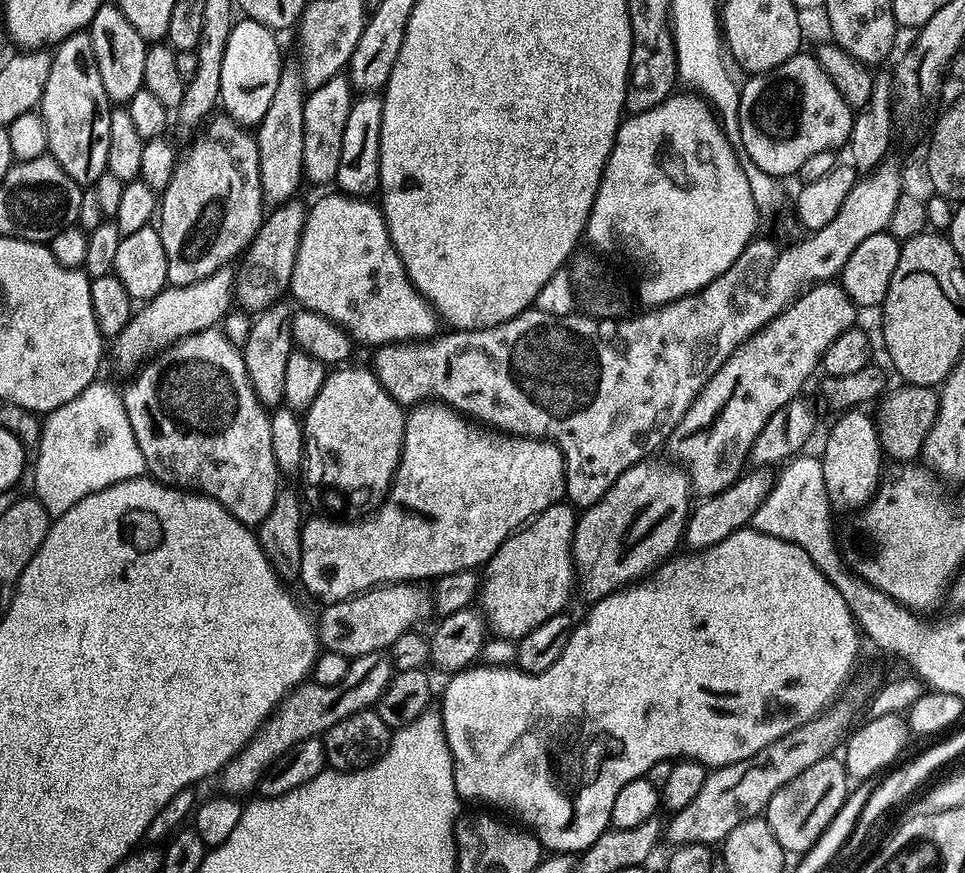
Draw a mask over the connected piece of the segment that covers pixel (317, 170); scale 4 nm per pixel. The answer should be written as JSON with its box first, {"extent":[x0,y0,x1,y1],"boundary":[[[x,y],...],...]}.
{"extent":[302,74,354,184],"boundary":[[[341,74],[311,89],[304,102],[304,137],[302,138],[302,162],[305,177],[316,184],[329,184],[338,174],[338,162],[342,162],[342,134],[346,131],[346,118],[350,118],[350,106],[354,99],[352,82]]]}

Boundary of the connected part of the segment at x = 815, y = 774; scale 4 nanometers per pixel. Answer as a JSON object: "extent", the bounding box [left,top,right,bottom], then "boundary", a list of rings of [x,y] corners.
{"extent":[766,754,849,853],"boundary":[[[836,754],[814,762],[814,766],[802,770],[798,778],[786,782],[786,786],[782,786],[778,794],[770,798],[766,809],[766,819],[770,830],[774,830],[774,838],[778,838],[785,853],[808,852],[842,809],[849,793],[848,771],[844,768],[843,759]]]}

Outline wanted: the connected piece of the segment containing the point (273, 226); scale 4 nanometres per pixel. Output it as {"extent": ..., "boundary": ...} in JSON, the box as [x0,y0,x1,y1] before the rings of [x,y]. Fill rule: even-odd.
{"extent":[234,198,308,314],"boundary":[[[300,198],[287,200],[286,203],[273,207],[265,215],[256,237],[246,250],[249,256],[244,262],[245,268],[241,274],[239,272],[234,282],[234,296],[239,307],[249,313],[259,314],[291,289],[300,235],[307,224],[307,218],[308,208]]]}

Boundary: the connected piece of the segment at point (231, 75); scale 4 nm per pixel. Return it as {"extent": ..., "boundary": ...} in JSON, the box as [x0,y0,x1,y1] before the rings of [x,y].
{"extent":[220,18,282,126],"boundary":[[[247,18],[237,19],[230,30],[222,58],[220,104],[227,115],[245,126],[259,125],[266,110],[270,110],[282,67],[280,44],[276,36],[273,29]]]}

